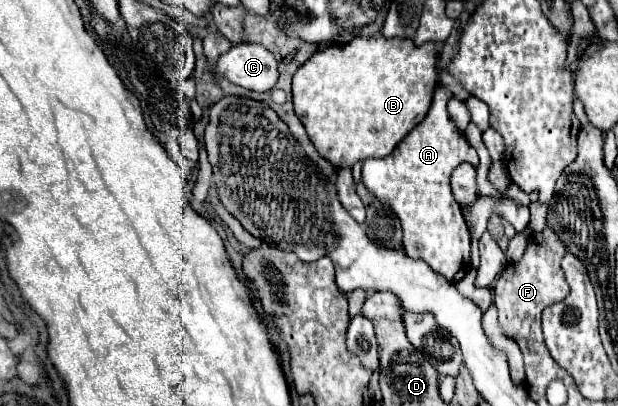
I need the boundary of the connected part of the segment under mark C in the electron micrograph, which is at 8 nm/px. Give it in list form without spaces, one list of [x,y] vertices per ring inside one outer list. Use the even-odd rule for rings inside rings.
[[[255,43],[233,45],[217,61],[217,75],[249,91],[269,91],[279,79],[273,53]]]

